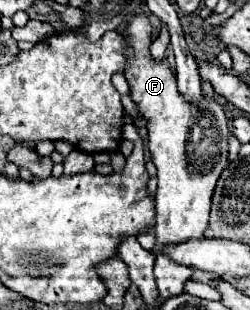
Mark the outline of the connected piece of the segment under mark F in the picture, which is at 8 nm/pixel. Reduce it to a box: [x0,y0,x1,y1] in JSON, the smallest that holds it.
[125,17,227,243]

